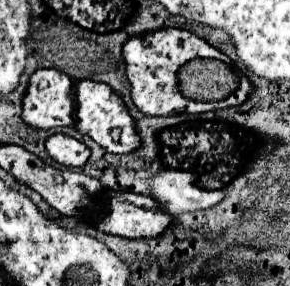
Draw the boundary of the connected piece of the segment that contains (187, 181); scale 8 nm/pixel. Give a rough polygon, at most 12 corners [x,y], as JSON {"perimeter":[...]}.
{"perimeter":[[165,170],[151,196],[169,214],[207,210],[223,190],[195,186],[195,174]]}

